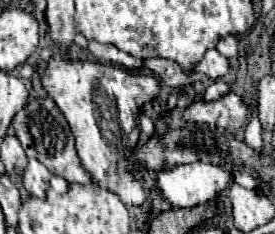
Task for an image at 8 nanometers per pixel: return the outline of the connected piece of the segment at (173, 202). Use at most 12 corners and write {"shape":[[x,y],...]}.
{"shape":[[222,166],[162,170],[156,192],[172,208],[212,200],[228,182]]}

